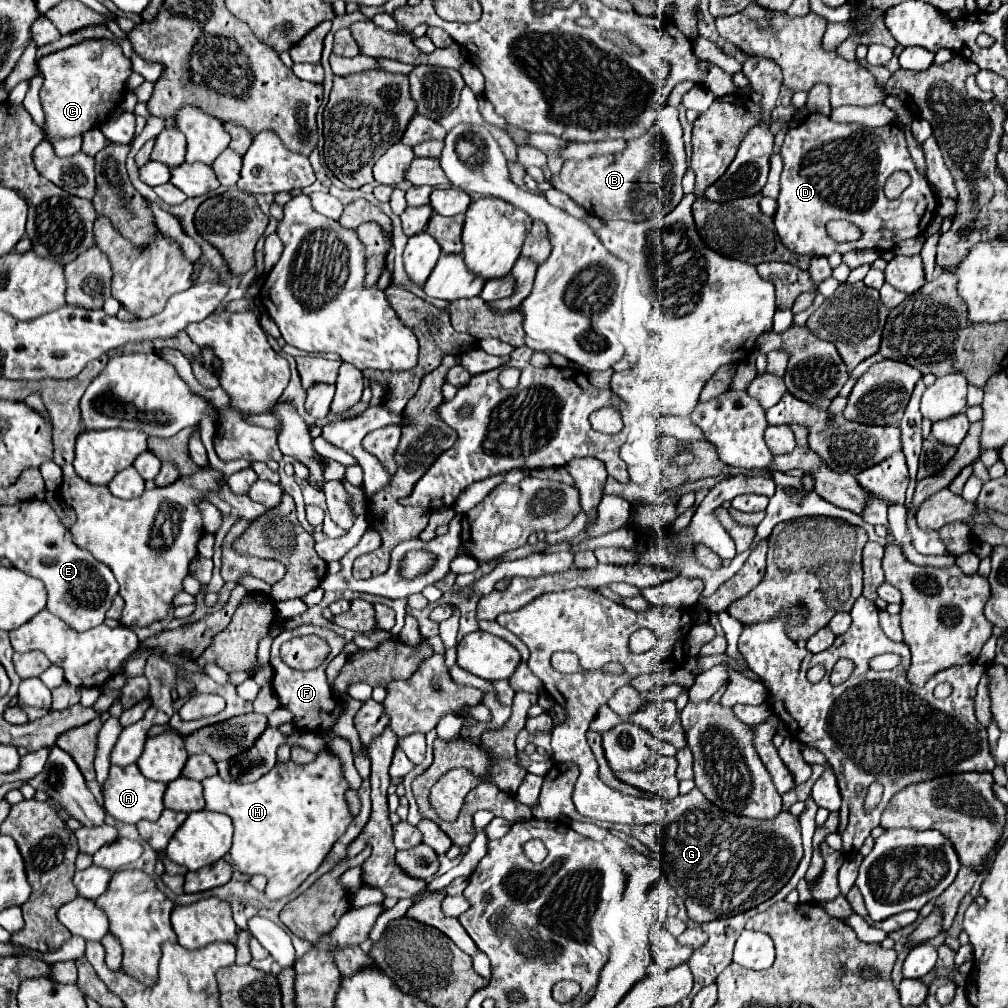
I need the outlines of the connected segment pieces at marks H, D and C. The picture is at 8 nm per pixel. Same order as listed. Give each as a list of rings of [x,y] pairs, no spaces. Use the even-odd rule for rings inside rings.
[[[333,732],[321,734],[323,748],[317,752],[317,758],[311,764],[295,764],[293,760],[277,762],[269,774],[265,774],[261,780],[251,784],[237,784],[237,782],[225,782],[219,776],[205,778],[203,784],[203,796],[207,802],[207,810],[223,812],[231,816],[235,826],[233,846],[231,846],[231,858],[241,874],[255,876],[263,874],[267,876],[267,888],[265,896],[269,900],[281,900],[289,894],[293,894],[309,874],[313,874],[333,848],[333,844],[345,834],[349,824],[353,822],[353,816],[349,812],[345,792],[349,790],[349,782],[343,776],[343,764],[341,758],[331,750]]]
[[[809,114],[799,126],[785,134],[785,144],[781,148],[783,158],[783,172],[781,172],[781,192],[777,200],[775,212],[775,228],[785,248],[795,254],[809,254],[809,256],[829,256],[831,252],[849,252],[849,250],[865,250],[865,248],[879,248],[891,250],[895,244],[907,238],[917,238],[923,234],[931,218],[937,210],[937,196],[933,194],[927,178],[919,174],[915,168],[903,132],[895,124],[887,124],[881,128],[865,128],[859,124],[837,124],[829,116],[823,114]],[[905,170],[911,176],[911,186],[899,196],[889,200],[883,194],[885,180],[897,172]],[[835,218],[845,218],[855,222],[863,236],[857,242],[837,244],[827,236],[825,224]]]
[[[87,40],[83,44],[59,50],[39,60],[43,86],[39,92],[41,106],[47,114],[47,132],[51,140],[83,134],[101,126],[109,112],[117,108],[125,94],[125,82],[131,74],[131,60],[123,56],[121,46],[111,40]]]

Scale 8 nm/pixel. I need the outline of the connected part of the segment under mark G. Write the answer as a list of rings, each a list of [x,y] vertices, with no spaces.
[[[693,788],[689,794],[678,795],[674,801],[651,793],[650,798],[659,798],[663,802],[663,818],[655,824],[631,826],[629,834],[641,840],[649,850],[661,854],[663,868],[667,868],[665,876],[685,902],[687,914],[693,922],[709,922],[741,914],[773,898],[789,882],[799,860],[803,858],[799,822],[789,812],[781,812],[773,820],[751,820],[717,808],[699,792],[699,788]]]

